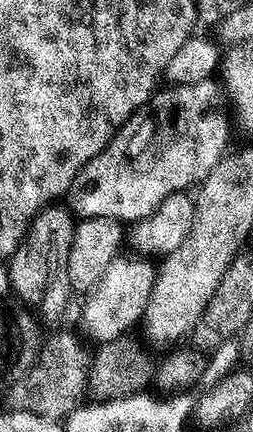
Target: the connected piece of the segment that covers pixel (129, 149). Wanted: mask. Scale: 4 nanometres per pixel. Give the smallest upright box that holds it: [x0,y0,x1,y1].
[68,77,232,224]

